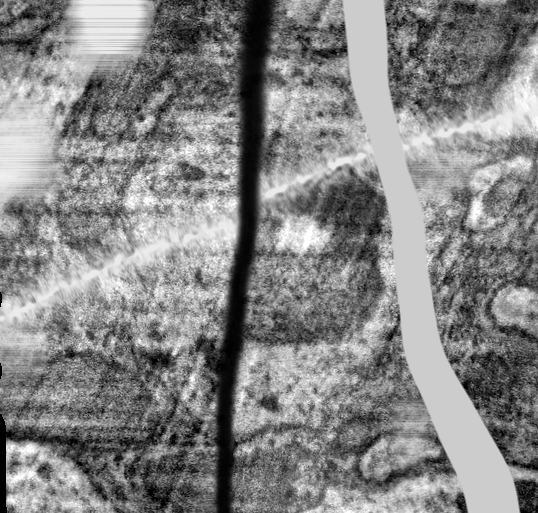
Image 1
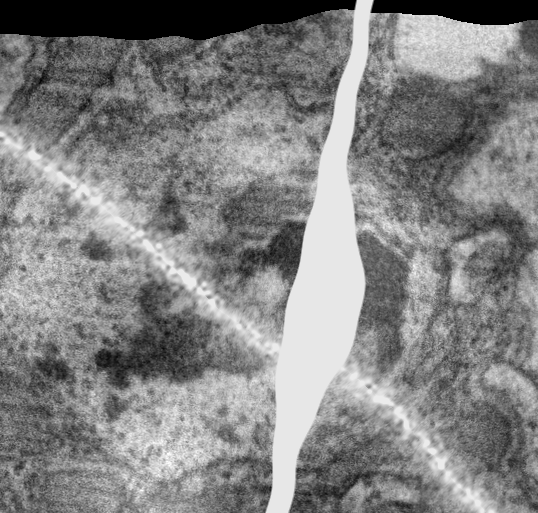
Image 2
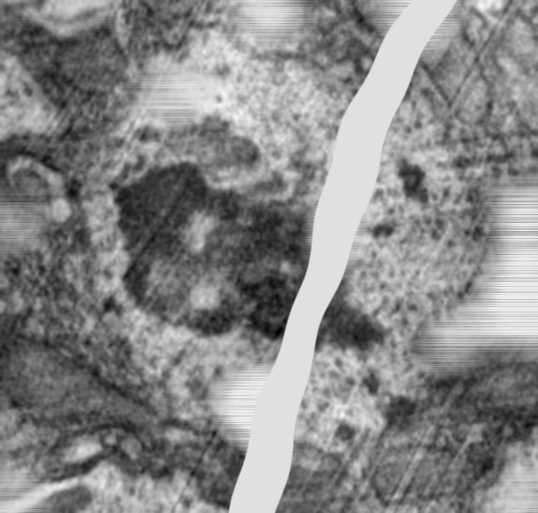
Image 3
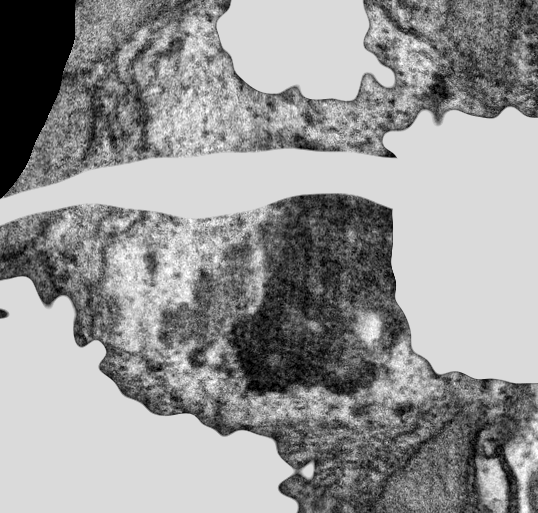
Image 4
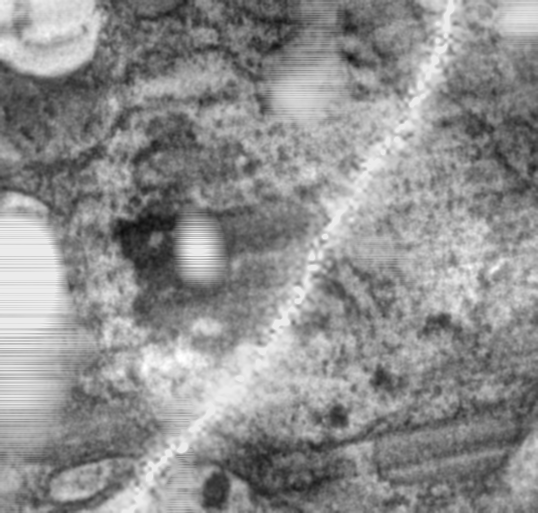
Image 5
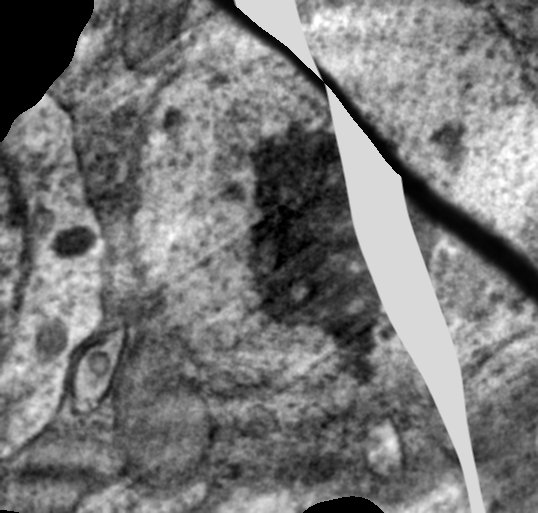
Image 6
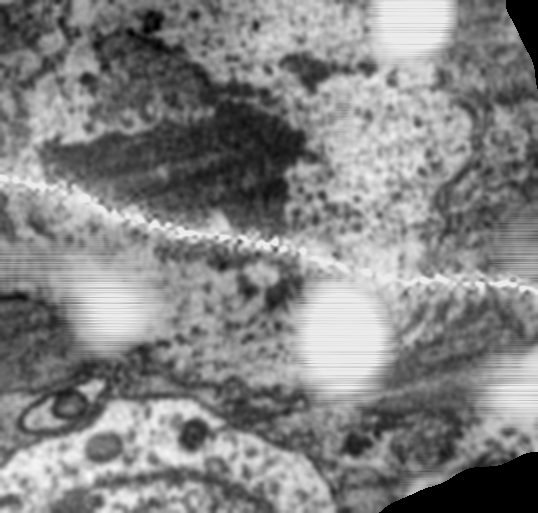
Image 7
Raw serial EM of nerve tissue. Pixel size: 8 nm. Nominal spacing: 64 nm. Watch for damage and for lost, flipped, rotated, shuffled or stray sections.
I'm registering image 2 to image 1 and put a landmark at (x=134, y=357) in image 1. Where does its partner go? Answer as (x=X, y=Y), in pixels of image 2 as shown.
(x=27, y=366)

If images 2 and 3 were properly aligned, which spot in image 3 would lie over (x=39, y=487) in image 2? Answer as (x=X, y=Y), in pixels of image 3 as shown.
(x=440, y=460)

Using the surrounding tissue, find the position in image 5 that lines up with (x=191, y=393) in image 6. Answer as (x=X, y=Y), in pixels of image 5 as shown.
(x=65, y=389)

